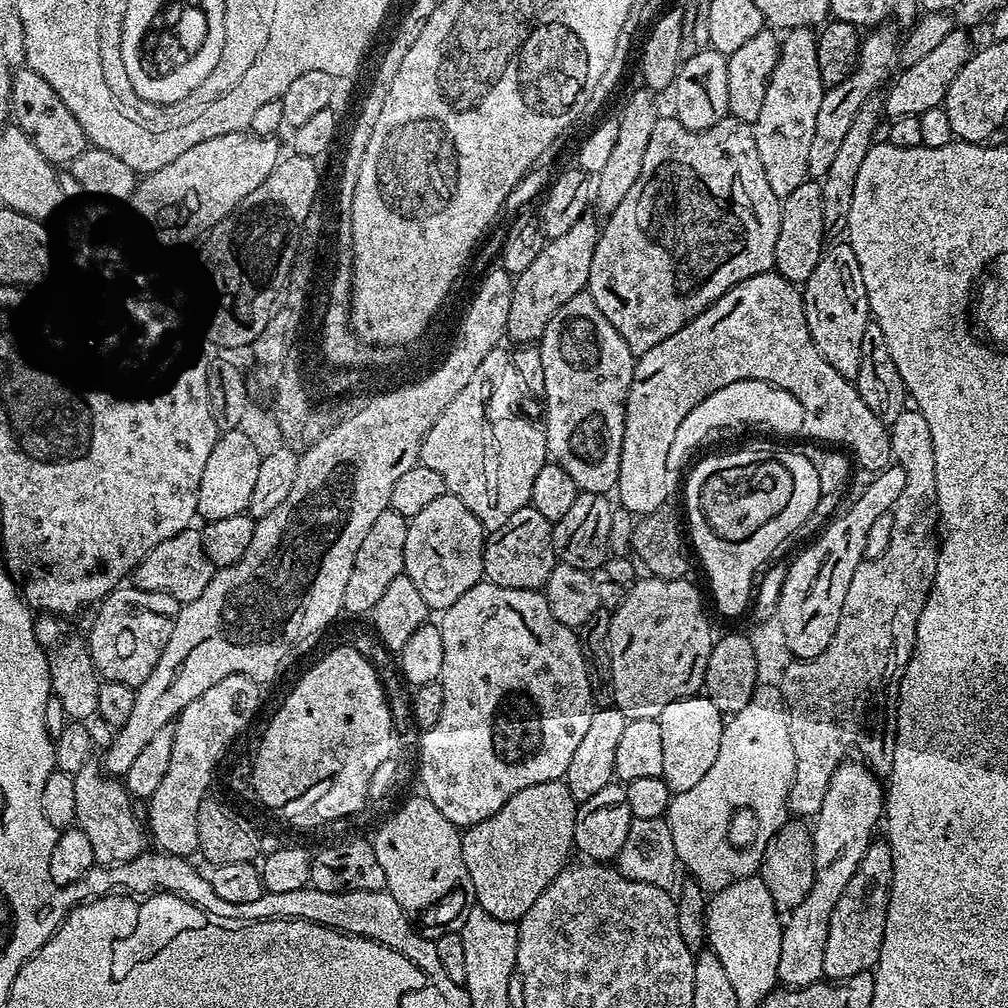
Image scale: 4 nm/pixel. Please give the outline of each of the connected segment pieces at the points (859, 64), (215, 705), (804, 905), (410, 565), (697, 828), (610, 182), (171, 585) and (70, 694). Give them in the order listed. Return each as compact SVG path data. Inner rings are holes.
M876 26L869 36L860 41L860 57L856 59L856 68L846 79L831 85L822 98L822 106L818 106L818 123L814 125L814 139L810 142L810 155L806 161L808 175L812 178L823 178L830 170L834 157L838 155L838 146L842 138L846 138L846 130L850 130L850 122L854 122L854 114L858 114L858 106L866 102L866 98L877 95L880 83L889 79L892 67L897 67L898 53L902 44L891 32L891 27ZM888 76L888 77L887 77Z
M230 674L230 678L222 678L222 682L214 682L214 686L210 686L210 690L206 690L206 694L198 694L198 698L194 698L194 702L190 702L190 706L186 706L180 711L179 716L174 721L172 733L174 734L174 746L170 750L170 764L166 766L166 774L162 774L162 782L158 782L158 790L154 790L154 794L146 802L148 808L148 824L146 820L146 828L150 833L150 840L152 840L157 849L161 852L168 852L172 856L182 856L185 858L192 858L197 855L200 843L198 842L198 810L202 806L202 802L209 795L208 787L212 784L212 775L216 772L216 767L220 764L220 759L224 756L224 751L232 744L232 739L251 722L256 716L256 711L260 708L260 692L262 692L261 685L255 684L250 678L246 678L242 674Z
M856 758L845 759L838 765L830 778L830 786L826 786L826 798L822 798L822 806L816 811L813 836L813 885L806 898L796 908L787 913L781 930L781 954L779 955L777 981L785 988L805 988L811 984L821 983L825 979L822 961L826 955L826 938L830 926L830 914L834 914L834 906L838 898L842 898L842 890L846 890L846 882L850 882L854 870L858 870L858 862L862 862L862 854L866 854L868 845L874 839L872 831L876 823L881 823L884 814L885 785L867 764Z
M446 494L430 502L426 510L411 517L406 530L406 558L404 575L418 586L422 598L426 598L429 609L443 610L454 606L470 586L481 583L484 574L483 526L462 506L457 496Z
M757 683L754 694L742 710L727 717L722 730L722 742L718 745L718 758L710 765L710 771L694 785L691 790L675 793L668 803L666 819L670 834L674 837L676 859L689 872L688 876L704 890L715 894L730 886L731 883L755 876L760 871L765 842L790 819L788 795L794 782L794 746L790 743L788 711L779 687L775 683ZM739 808L749 808L756 815L756 840L745 848L735 848L728 841L728 827L732 824L732 815Z
M638 88L625 104L622 114L619 113L618 137L614 142L613 152L609 159L602 166L602 170L596 174L596 199L595 207L599 208L601 215L607 216L618 208L623 198L626 198L627 191L634 186L639 171L642 170L643 155L646 154L647 143L650 142L651 131L657 124L660 117L654 100L655 97L649 89Z
M195 527L182 530L182 534L174 534L174 538L166 538L142 562L137 568L132 569L130 577L131 587L143 592L165 592L170 594L181 606L194 602L206 586L210 586L210 578L214 569L210 558L206 558L206 550L202 550L202 538Z
M43 613L33 619L33 624L35 638L50 666L52 695L62 703L64 715L71 721L86 722L88 718L93 719L96 716L101 683L83 639L63 617Z

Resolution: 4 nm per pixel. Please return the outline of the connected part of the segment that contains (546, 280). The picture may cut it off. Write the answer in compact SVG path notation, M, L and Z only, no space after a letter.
M586 214L582 218L578 218L578 222L574 222L574 226L570 226L570 230L566 230L566 234L562 234L562 238L548 240L542 254L538 254L538 258L534 258L533 264L526 266L526 270L518 273L512 285L510 318L506 333L507 339L513 340L513 345L532 346L539 342L550 318L554 318L554 314L558 314L558 310L562 310L562 306L566 306L566 302L570 302L570 298L574 298L579 292L587 289L590 278L590 262L594 262L594 246L599 236L598 224L591 220L591 215Z

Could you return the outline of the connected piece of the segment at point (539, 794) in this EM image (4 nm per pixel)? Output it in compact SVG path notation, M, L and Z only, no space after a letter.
M563 780L538 782L538 786L526 786L526 790L518 790L514 798L502 806L490 818L463 829L460 841L462 842L462 862L466 862L466 870L470 874L472 894L475 903L486 914L494 914L499 920L518 922L538 902L538 894L554 882L554 878L569 863L574 852L574 822L578 802L570 794Z

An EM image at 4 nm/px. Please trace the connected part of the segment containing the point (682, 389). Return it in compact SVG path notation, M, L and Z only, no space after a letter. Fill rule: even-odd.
M773 270L738 282L726 294L722 294L718 302L682 326L678 334L670 334L670 338L658 342L658 346L650 346L646 354L638 357L626 402L622 462L614 489L615 495L620 495L619 507L641 517L659 512L667 505L664 503L668 500L670 475L666 470L666 458L678 426L690 410L694 410L715 391L743 380L761 380L789 391L802 404L805 415L803 431L816 439L813 441L843 446L854 460L856 455L855 463L860 463L868 474L879 474L893 463L889 429L881 420L874 418L870 406L862 402L855 383L842 378L842 374L838 374L838 370L834 370L834 366L830 366L830 362L818 354L818 346L814 346L814 338L810 338L810 330L806 326L801 289Z

